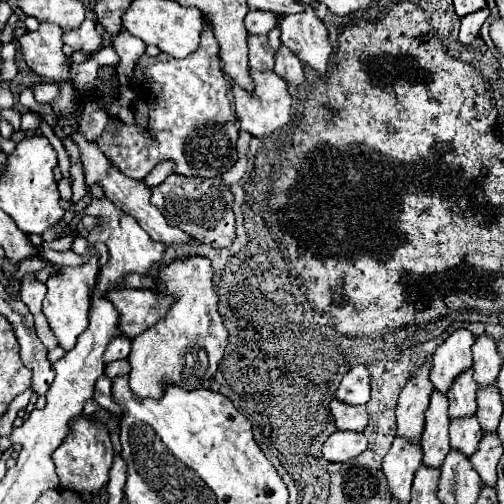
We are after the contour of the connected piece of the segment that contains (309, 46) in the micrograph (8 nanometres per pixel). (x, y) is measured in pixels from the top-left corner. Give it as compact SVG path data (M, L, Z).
M304 4L302 14L284 16L280 22L280 42L292 50L300 62L314 68L318 74L326 74L332 44L322 20L316 18L310 4Z

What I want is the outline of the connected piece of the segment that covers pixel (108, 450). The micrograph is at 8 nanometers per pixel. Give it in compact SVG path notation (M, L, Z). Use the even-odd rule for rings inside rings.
M88 416L76 418L70 426L68 436L54 452L54 464L56 464L56 472L60 476L62 488L68 488L72 492L98 494L110 480L108 472L112 468L112 456L114 456L114 448L108 432L100 424L94 424Z

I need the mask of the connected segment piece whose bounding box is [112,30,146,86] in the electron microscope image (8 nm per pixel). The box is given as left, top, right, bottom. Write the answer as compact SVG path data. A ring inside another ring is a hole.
M126 30L116 34L112 38L112 44L114 44L114 50L120 56L120 64L116 66L118 80L120 80L122 86L126 86L128 76L132 76L132 68L136 68L136 60L140 60L140 56L146 54L146 44L140 38L128 34Z

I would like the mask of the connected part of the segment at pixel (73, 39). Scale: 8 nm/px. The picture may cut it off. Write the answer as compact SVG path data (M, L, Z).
M84 20L78 30L64 32L64 44L68 44L74 50L84 50L92 54L96 50L96 28L92 20Z

